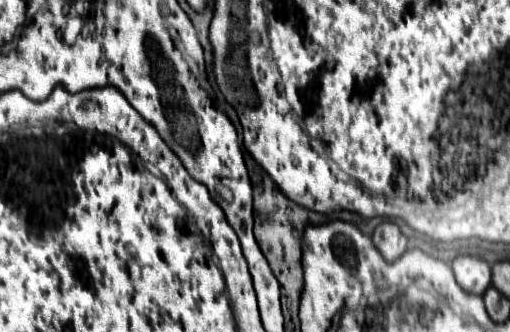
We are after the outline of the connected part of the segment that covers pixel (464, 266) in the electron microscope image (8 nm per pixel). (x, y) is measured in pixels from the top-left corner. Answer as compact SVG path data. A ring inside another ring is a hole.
M458 256L452 264L458 284L476 294L484 294L490 286L490 264L478 256Z

